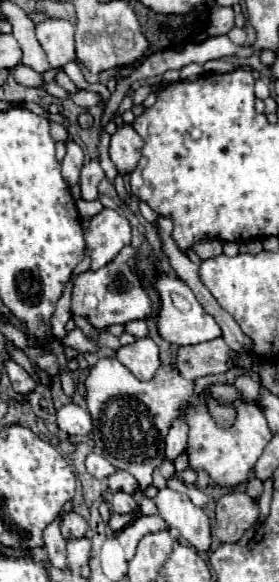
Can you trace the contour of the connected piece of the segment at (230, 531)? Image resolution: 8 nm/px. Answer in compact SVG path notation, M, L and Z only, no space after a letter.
M232 492L216 502L214 536L220 542L238 542L258 518L258 500L246 492Z

